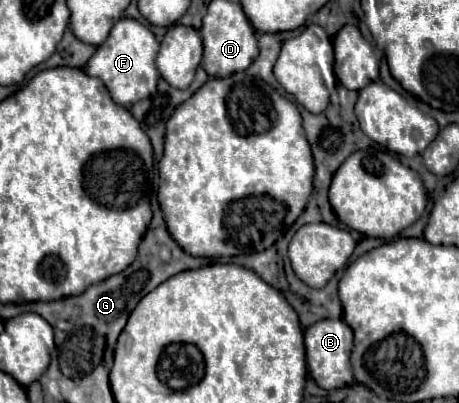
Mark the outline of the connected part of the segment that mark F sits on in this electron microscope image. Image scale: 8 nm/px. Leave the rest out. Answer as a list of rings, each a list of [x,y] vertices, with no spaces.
[[[121,18],[109,32],[107,40],[101,46],[97,46],[95,54],[89,58],[85,66],[85,72],[89,76],[101,78],[107,90],[111,92],[111,98],[117,104],[129,108],[131,104],[153,94],[153,90],[157,88],[157,80],[159,80],[155,68],[157,50],[159,50],[159,42],[155,40],[153,32],[147,26],[143,26],[139,20],[133,18]]]

